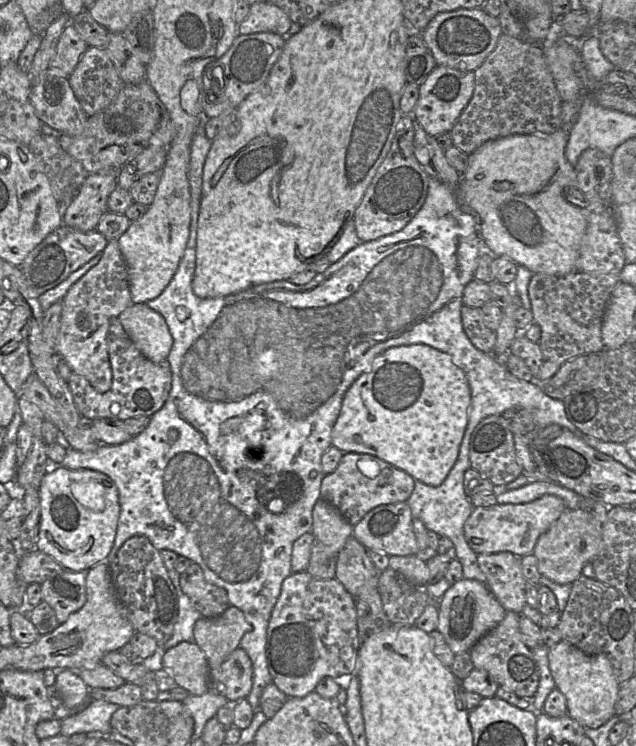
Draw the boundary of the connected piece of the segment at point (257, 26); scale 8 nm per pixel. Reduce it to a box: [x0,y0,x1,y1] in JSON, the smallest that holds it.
[238,2,292,38]

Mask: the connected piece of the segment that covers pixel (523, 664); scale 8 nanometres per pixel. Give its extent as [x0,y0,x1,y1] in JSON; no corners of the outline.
[469,611,539,698]

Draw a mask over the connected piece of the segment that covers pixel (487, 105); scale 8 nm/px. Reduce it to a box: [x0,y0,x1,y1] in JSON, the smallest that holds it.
[450,34,562,155]

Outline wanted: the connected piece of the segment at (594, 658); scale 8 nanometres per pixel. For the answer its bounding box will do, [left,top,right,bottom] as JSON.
[549,640,620,729]

